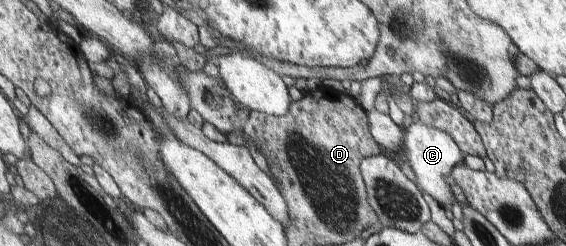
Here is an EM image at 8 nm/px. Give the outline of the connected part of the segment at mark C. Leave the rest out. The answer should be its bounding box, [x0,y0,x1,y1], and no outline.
[401,117,465,207]

